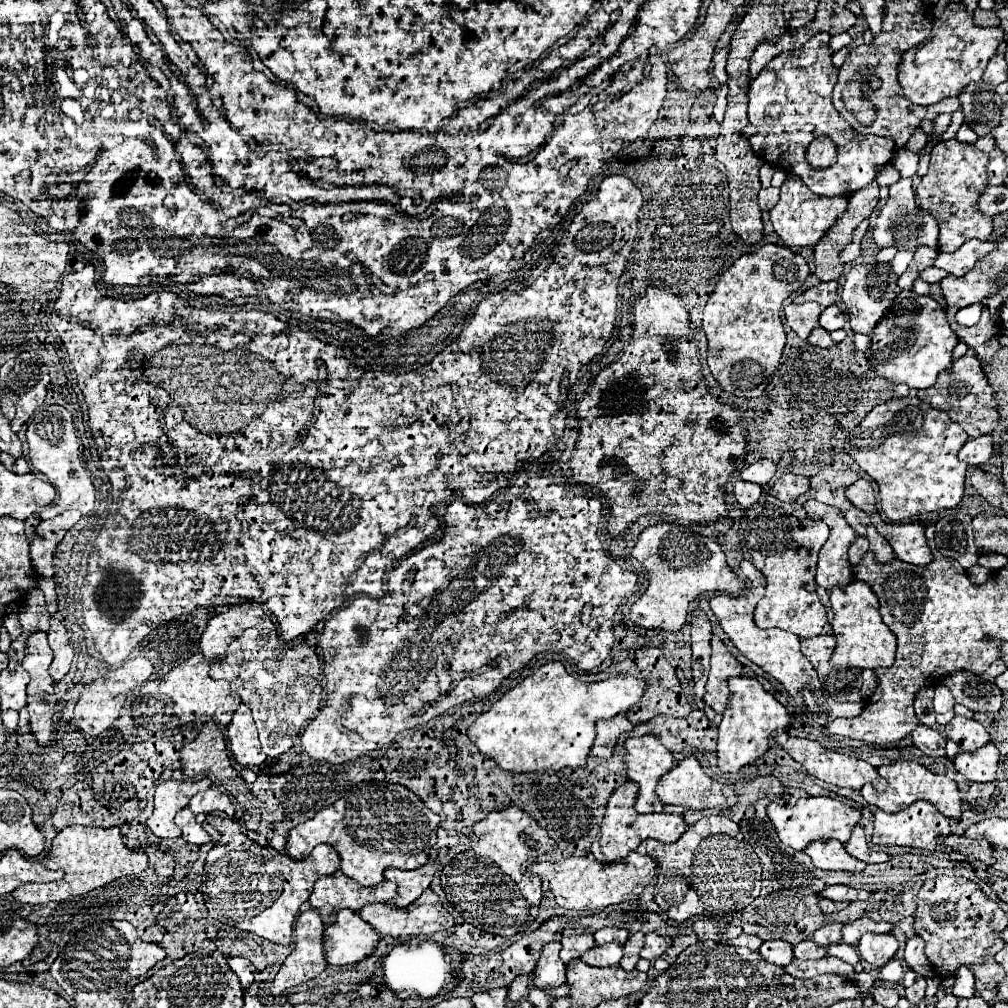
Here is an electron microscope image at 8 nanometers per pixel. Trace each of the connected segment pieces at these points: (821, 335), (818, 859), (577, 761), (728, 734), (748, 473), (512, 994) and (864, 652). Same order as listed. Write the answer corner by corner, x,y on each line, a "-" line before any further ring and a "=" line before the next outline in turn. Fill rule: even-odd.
818,326
818,328
814,328
814,330
810,332
808,342
810,342
810,344
814,344
814,346
824,346
824,348
828,348
828,346
832,346
832,344
834,344
834,342
832,342
832,338
830,338
830,334
828,334
822,326
=
828,840
818,842
818,854
808,854
816,868
820,870
846,870
846,872
862,872
866,868
864,862
854,860
850,854
846,854
844,846
840,842
=
546,662
532,676
524,678
516,688
506,692
488,712
480,714
474,720
474,724
468,728
468,738
484,758
494,760
502,770
558,772
562,768
580,768
586,764
588,752
596,738
596,730
594,730
596,720
612,718
620,712
624,714
628,708
632,708
640,700
644,690
646,690
646,682
634,676
616,676
616,678
588,684
570,676
560,662
=
738,676
728,680
730,700
724,710
722,722
718,726
718,768
722,772
738,772
748,762
754,762
768,750
768,738
774,730
786,728
790,724
790,716
786,708
762,688
762,684
754,678
=
758,460
746,470
742,470
740,478
746,482
756,482
760,486
766,486
774,474
776,474
776,464
772,460
=
518,976
514,978
514,982
508,986
508,1000
512,1002
518,1002
526,996
526,990
530,986
530,978
528,976
=
854,580
846,588
832,588
830,604
834,610
832,632
836,636
836,648
830,658
832,666
850,668
890,668
896,654
896,636
882,622
878,612
878,600
866,582

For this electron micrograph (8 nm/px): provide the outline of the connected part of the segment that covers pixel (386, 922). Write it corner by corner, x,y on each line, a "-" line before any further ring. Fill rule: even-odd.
426,890
426,894
422,894
418,898
418,902
410,904
408,908
398,908
394,904
366,904
360,912
362,920
366,920
378,934
382,936
416,936
416,934
434,934
440,930
448,930
454,924
454,918
446,912
446,908
440,904
438,896
432,890

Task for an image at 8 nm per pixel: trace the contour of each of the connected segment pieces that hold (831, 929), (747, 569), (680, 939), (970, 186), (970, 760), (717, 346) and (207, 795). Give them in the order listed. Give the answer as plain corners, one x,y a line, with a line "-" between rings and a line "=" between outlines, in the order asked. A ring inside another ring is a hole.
832,922
832,924
826,924
826,926
818,928
818,930
814,932
814,942
822,944
822,946
838,944
838,942
842,940
842,936
840,936
840,926
842,926
842,924
=
743,560
740,564
741,570
743,571
744,575
748,577
749,580
753,581
761,581
764,579
762,573
748,560
=
690,934
690,936
674,936
674,944
672,944
672,948
668,950
668,956
672,954
672,956
676,956
676,954
680,954
682,950
686,950
690,944
694,944
694,942
698,942
698,936
696,934
=
956,138
952,140
940,140
934,144
930,154
930,168
928,174
922,176
916,198
918,204
934,214
940,222
940,252
954,252
958,250
966,240
978,238
988,240
992,232
992,218
982,216
982,212
976,208
978,194
986,188
986,162
988,154
980,152
972,144
962,144
=
988,742
986,746
974,752
962,752
954,758
954,766
960,774
964,774
972,782
992,782
996,778
1000,752
998,748
=
764,244
752,254
742,254
726,268
702,312
702,326
708,338
708,366
713,376
722,376
722,384
726,384
726,362
736,360
748,362
756,370
756,390
766,388
786,346
780,308
792,292
802,288
806,276
808,262
780,244
=
208,788
204,792
198,792
194,798
190,798
190,804
188,808
194,812
194,814
200,814
200,812
214,812
214,810
222,810
226,812
228,816
234,816
234,806
230,802
230,798
220,792
218,788

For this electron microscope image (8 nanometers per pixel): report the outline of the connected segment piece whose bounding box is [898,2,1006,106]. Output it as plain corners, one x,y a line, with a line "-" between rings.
960,2
948,4
942,16
932,22
930,38
902,54
902,62
898,66
898,82
902,86
902,94
920,106
930,106
946,96
958,96
968,84
980,82
986,64
1004,38
1006,34
1000,28
974,26
972,16
966,14

